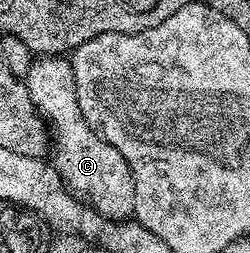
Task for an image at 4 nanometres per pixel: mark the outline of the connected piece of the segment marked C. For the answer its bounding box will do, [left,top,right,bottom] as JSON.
[23,54,135,220]

